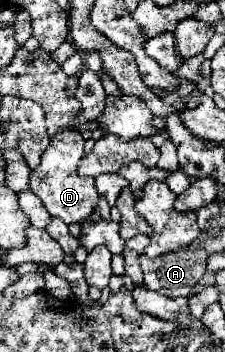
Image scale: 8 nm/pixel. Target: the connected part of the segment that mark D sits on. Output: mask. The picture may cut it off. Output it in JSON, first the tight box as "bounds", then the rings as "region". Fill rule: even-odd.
{"bounds":[29,129,99,225],"region":[[[71,129],[61,131],[55,137],[51,137],[49,147],[41,155],[39,167],[35,167],[29,177],[29,187],[33,193],[39,195],[45,209],[53,217],[63,219],[67,225],[85,221],[99,203],[95,179],[79,177],[79,173],[77,173],[77,163],[81,157],[83,157],[83,135],[79,131],[71,131]]]}

